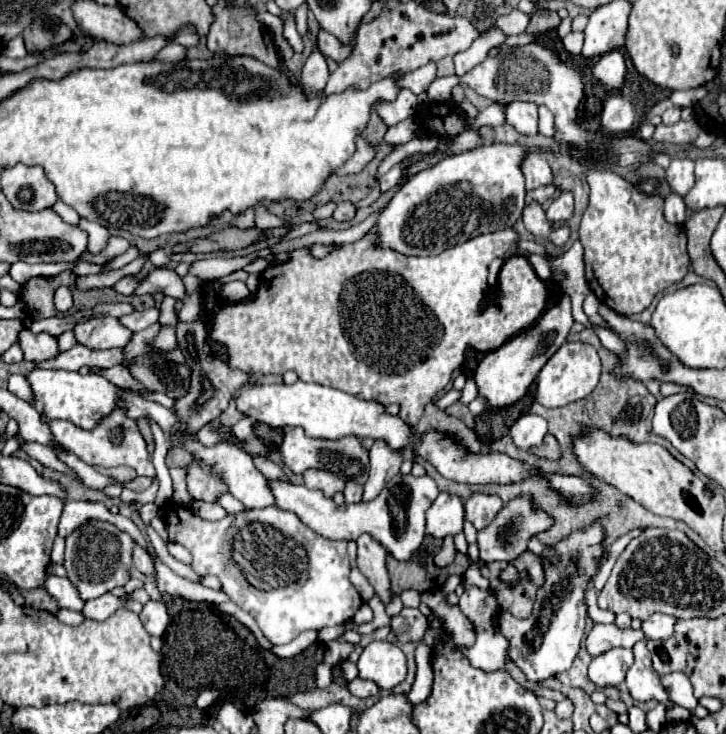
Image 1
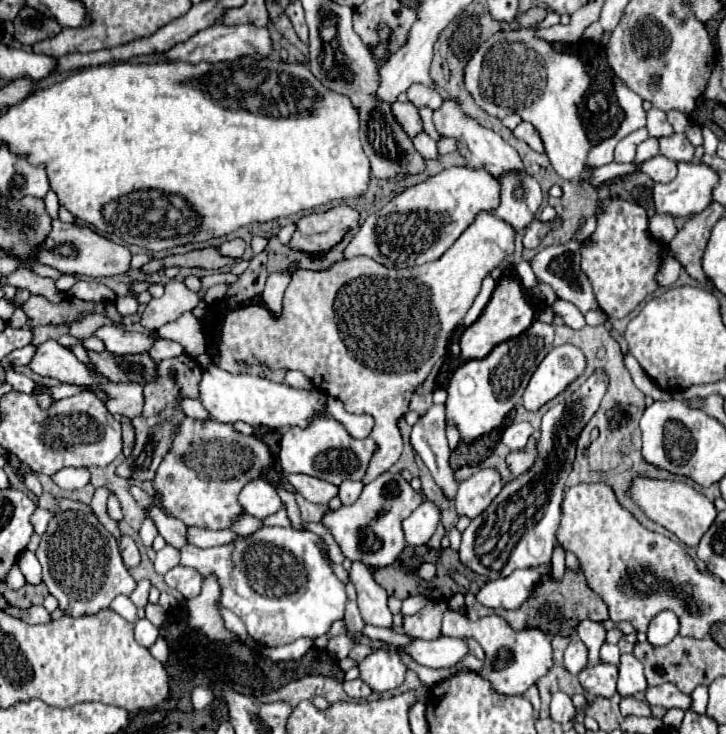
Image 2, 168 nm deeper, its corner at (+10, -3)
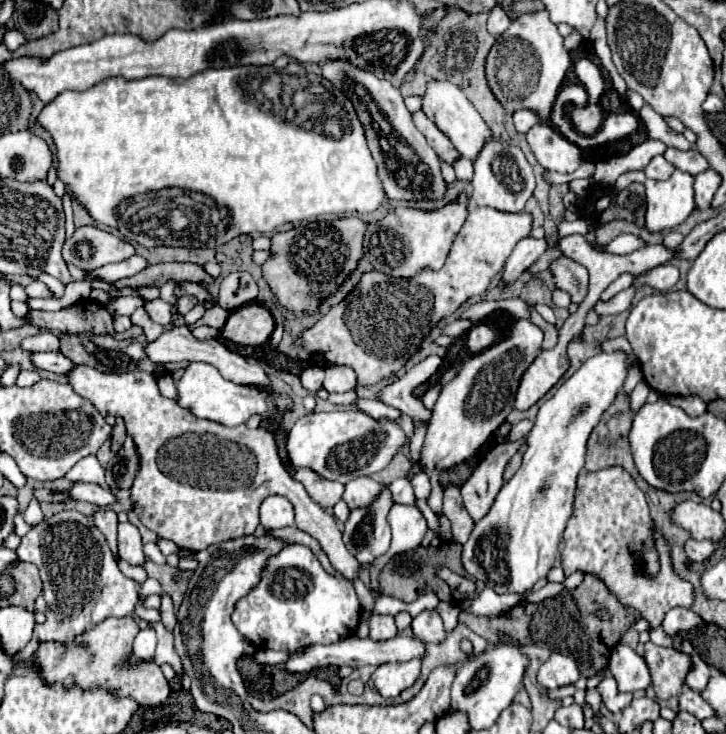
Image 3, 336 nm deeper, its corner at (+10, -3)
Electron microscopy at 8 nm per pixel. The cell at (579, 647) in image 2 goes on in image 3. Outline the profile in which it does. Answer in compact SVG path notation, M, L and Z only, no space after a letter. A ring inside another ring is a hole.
M553 652L551 658L539 668L537 680L547 690L553 690L553 688L559 688L559 686L575 684L579 680L579 676L581 676L581 672L577 668L577 662L571 656Z

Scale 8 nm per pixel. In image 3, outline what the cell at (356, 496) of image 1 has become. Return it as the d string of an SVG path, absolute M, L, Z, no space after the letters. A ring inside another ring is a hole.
M361 476L361 478L355 478L355 480L345 484L343 500L347 502L349 508L369 506L369 502L373 502L373 498L377 498L379 492L381 492L381 484L379 482L375 482L373 478Z

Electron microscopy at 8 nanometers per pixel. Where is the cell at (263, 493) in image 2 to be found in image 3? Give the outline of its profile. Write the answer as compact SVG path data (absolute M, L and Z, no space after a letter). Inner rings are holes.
M269 496L263 500L261 508L261 524L265 528L283 528L283 526L293 526L293 506L287 498L283 496Z

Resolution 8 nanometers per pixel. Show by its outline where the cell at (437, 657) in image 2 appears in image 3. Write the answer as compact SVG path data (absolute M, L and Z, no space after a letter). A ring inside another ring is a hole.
M395 636L395 638L389 638L389 640L371 640L371 638L345 638L333 646L319 646L319 644L313 644L307 648L307 652L303 654L293 654L285 666L289 672L309 672L311 668L315 666L351 666L351 668L357 668L357 666L363 666L363 664L385 664L385 662L407 662L407 660L413 660L413 658L423 658L425 656L425 644L415 638L415 636Z

